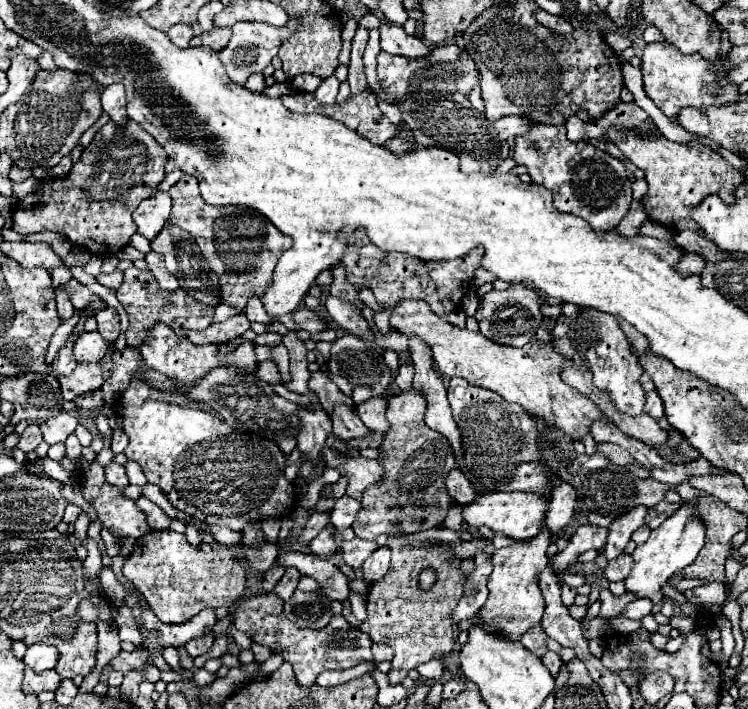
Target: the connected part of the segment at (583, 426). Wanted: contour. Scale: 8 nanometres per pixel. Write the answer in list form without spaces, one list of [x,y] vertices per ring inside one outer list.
[[[424,301],[398,303],[390,317],[390,329],[426,339],[426,343],[432,347],[436,369],[444,377],[464,377],[470,385],[496,391],[506,401],[522,405],[530,415],[544,419],[546,425],[558,427],[572,439],[588,435],[592,423],[596,421],[612,423],[592,401],[562,381],[562,369],[572,367],[574,363],[560,355],[552,343],[530,341],[524,347],[498,345],[486,339],[482,333],[472,333],[466,327],[456,327],[444,321],[442,317],[434,315]]]

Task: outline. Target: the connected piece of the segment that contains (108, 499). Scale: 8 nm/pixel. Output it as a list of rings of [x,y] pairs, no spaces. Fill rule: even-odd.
[[[104,483],[102,495],[92,505],[94,505],[102,525],[118,539],[122,539],[126,535],[138,539],[150,531],[146,517],[136,507],[136,503],[132,499],[124,497],[122,493],[118,493],[118,489],[112,487],[110,483]]]

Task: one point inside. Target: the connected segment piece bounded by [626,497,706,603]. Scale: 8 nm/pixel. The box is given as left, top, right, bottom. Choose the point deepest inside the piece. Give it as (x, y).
(675, 544)

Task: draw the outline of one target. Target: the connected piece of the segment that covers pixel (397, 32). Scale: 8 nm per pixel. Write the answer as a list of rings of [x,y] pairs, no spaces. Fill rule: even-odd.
[[[380,21],[380,47],[404,57],[424,57],[430,53],[430,47],[426,47],[416,35],[406,35],[402,25],[390,21]]]

